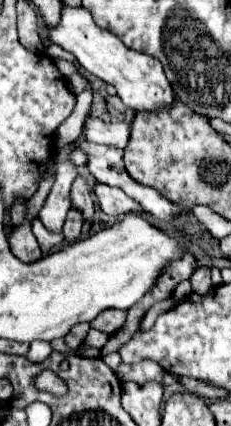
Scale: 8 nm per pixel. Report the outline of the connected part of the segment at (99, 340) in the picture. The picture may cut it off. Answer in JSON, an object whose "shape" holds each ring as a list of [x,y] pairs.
{"shape":[[[89,329],[89,333],[87,333],[87,337],[85,337],[85,341],[83,341],[81,347],[95,347],[95,349],[101,349],[101,347],[107,343],[107,339],[109,339],[109,335],[105,335],[105,333],[97,331],[97,329]]]}

